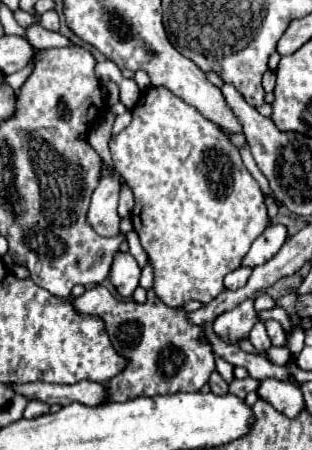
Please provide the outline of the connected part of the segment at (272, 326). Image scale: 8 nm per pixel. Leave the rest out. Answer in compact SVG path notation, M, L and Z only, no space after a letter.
M271 319L271 321L265 321L265 327L267 327L267 335L271 339L271 345L283 347L285 345L285 331L283 331L281 323L277 323L277 321Z

